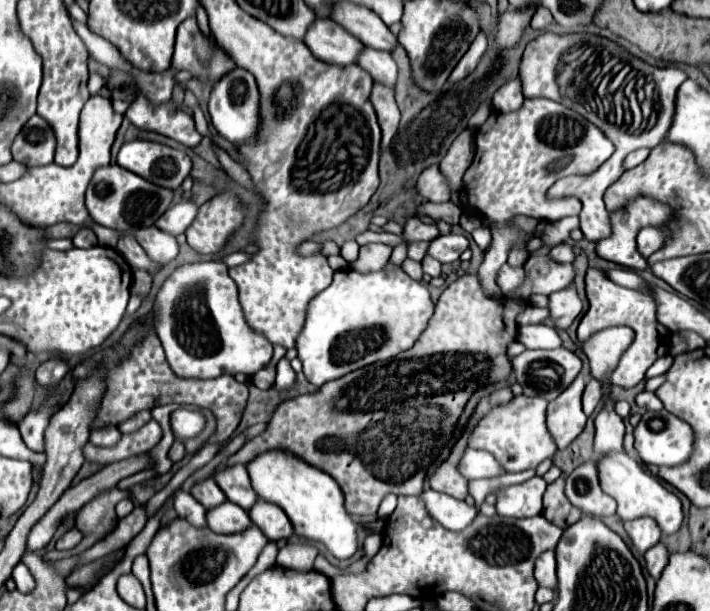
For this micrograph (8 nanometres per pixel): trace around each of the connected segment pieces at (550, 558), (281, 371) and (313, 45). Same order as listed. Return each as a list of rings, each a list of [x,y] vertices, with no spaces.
[[[552,550],[544,552],[544,554],[536,560],[534,578],[536,578],[536,582],[538,582],[540,586],[546,586],[546,588],[556,590],[556,586],[558,586],[558,580],[556,580],[556,558],[554,558],[554,552],[552,552]]]
[[[282,358],[278,362],[278,366],[276,366],[276,384],[274,384],[274,388],[288,390],[294,384],[294,380],[296,380],[296,374],[294,374],[294,370],[290,366],[290,360]]]
[[[322,18],[314,20],[310,32],[306,32],[304,44],[318,60],[330,64],[354,64],[364,48],[362,42],[348,34],[342,26]]]

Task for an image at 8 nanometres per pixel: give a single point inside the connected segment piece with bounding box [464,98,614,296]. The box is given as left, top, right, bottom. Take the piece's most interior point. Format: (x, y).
(519, 155)

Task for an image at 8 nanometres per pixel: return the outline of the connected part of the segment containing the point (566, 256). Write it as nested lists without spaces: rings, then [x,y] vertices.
[[[558,244],[558,246],[554,246],[554,248],[548,252],[548,256],[550,256],[552,260],[558,260],[558,264],[568,264],[568,262],[574,260],[572,246],[568,246],[568,244]]]

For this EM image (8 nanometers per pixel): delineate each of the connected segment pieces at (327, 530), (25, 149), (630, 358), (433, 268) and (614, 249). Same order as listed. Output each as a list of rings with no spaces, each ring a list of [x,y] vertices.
[[[266,452],[246,468],[256,494],[266,502],[280,506],[298,536],[322,542],[336,558],[350,558],[358,550],[356,532],[360,524],[346,512],[342,490],[332,476],[298,460],[298,456],[290,456],[290,452]]]
[[[38,114],[32,116],[14,142],[14,160],[28,166],[46,166],[54,160],[56,136],[50,124]]]
[[[588,268],[586,272],[586,296],[590,302],[588,312],[582,316],[580,326],[578,326],[578,340],[584,342],[586,338],[590,338],[594,332],[610,328],[610,326],[630,326],[636,336],[634,342],[630,344],[630,348],[622,354],[620,364],[616,366],[616,370],[610,376],[610,382],[622,388],[632,388],[638,382],[644,380],[646,370],[656,362],[656,358],[666,356],[668,348],[670,348],[670,336],[668,330],[656,320],[656,310],[654,310],[654,300],[638,290],[630,290],[630,288],[622,288],[614,282],[610,282],[602,270],[596,268]]]
[[[426,256],[424,260],[422,260],[422,270],[424,270],[424,274],[428,274],[430,278],[438,278],[440,276],[440,262],[438,260],[434,260],[434,258],[430,258],[430,256]]]
[[[636,196],[624,208],[620,208],[616,212],[610,212],[612,234],[598,242],[596,252],[598,252],[600,258],[610,260],[614,264],[620,264],[620,266],[626,266],[626,268],[632,268],[632,270],[644,270],[648,267],[648,263],[636,250],[636,234],[640,232],[642,226],[660,226],[660,224],[666,224],[670,220],[676,220],[674,208],[670,208],[668,204],[662,204],[658,200],[650,200],[648,196]]]

